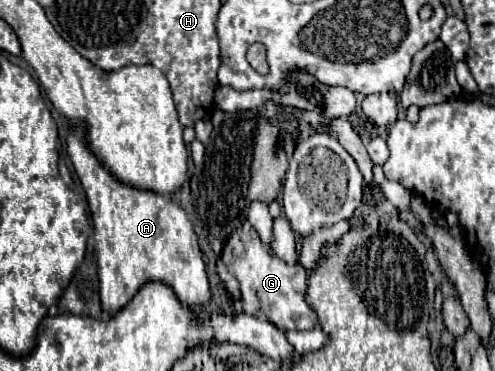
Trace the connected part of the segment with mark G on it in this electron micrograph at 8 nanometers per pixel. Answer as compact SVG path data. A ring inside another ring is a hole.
M243 223L241 231L231 235L231 239L225 243L221 259L227 267L227 271L239 281L241 297L233 299L229 293L229 301L235 313L247 313L255 315L259 319L267 319L275 323L281 331L291 329L313 329L317 325L317 313L307 305L305 291L307 291L307 271L297 265L291 267L283 263L279 257L269 255L257 235L257 231L247 223Z

